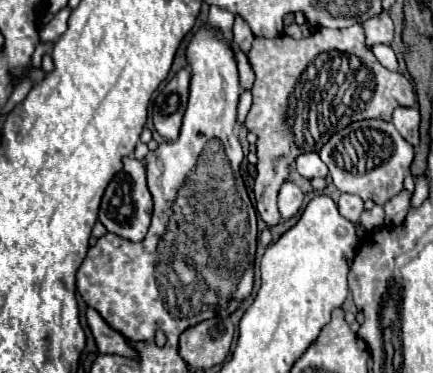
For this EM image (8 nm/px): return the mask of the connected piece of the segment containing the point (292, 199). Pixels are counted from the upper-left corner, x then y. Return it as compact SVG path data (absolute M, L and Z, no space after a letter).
M285 181L279 191L279 213L283 221L289 221L291 217L295 217L301 205L303 205L303 191L291 181Z

